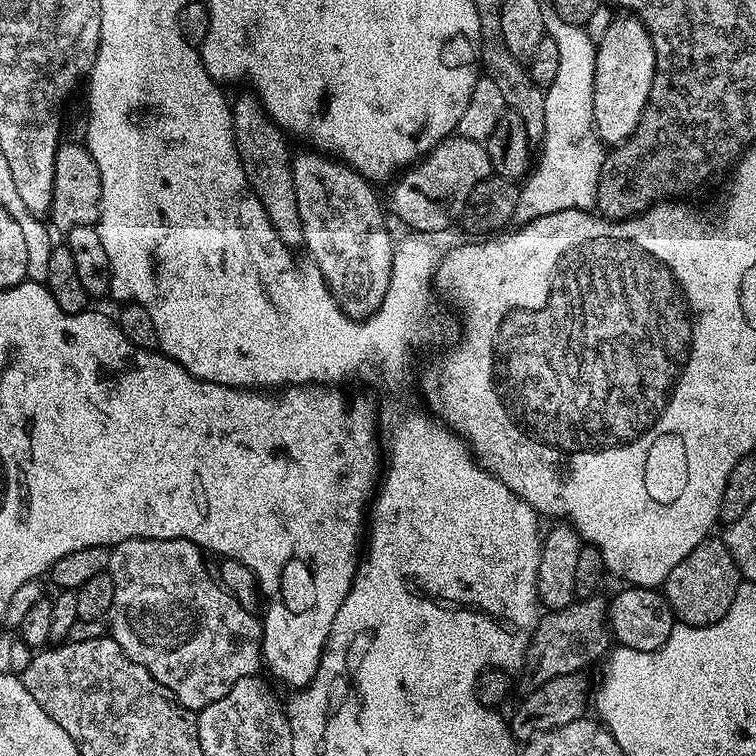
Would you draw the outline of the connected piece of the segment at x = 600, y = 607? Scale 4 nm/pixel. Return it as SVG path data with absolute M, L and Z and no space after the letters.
M603 595L585 596L577 599L561 612L552 612L541 619L540 625L532 633L530 645L530 660L537 664L536 680L543 682L553 680L555 676L571 676L580 673L582 668L588 667L595 660L603 661L609 655L614 644L611 628L608 627L608 600Z

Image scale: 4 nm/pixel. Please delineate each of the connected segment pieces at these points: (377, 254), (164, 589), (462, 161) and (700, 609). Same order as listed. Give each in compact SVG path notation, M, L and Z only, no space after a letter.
M319 150L307 151L300 152L297 156L295 153L290 160L302 244L308 247L308 252L312 255L311 263L324 276L329 290L340 303L344 313L353 318L371 316L380 309L386 298L392 273L394 239L392 240L387 226L384 225L380 200L372 190L373 185L347 164Z
M134 538L109 551L106 569L113 580L113 601L106 615L112 640L138 666L150 670L179 704L193 710L218 702L234 682L255 676L262 668L261 621L255 620L226 589L204 576L203 558L201 549L189 540Z
M455 134L448 137L447 140L441 142L438 146L434 146L425 154L421 156L419 160L416 161L415 164L403 169L395 177L396 185L392 188L392 212L397 216L398 219L401 220L402 223L408 227L408 230L411 230L416 234L432 234L428 232L440 232L443 228L448 228L452 223L459 221L461 219L464 203L466 202L466 198L470 198L470 190L474 190L474 186L478 186L478 182L482 182L483 180L487 180L489 176L493 175L494 169L492 167L492 163L488 158L488 152L485 148L485 145L481 143L479 140L471 140L470 138L462 138L461 136L457 136Z
M709 538L702 541L670 574L664 579L662 591L668 605L672 607L673 617L681 624L689 624L701 628L722 619L734 602L734 594L738 594L742 577L730 550L726 550L723 539Z

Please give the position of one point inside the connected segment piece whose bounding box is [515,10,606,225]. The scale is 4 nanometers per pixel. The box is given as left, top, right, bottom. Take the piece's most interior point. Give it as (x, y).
(571, 146)

